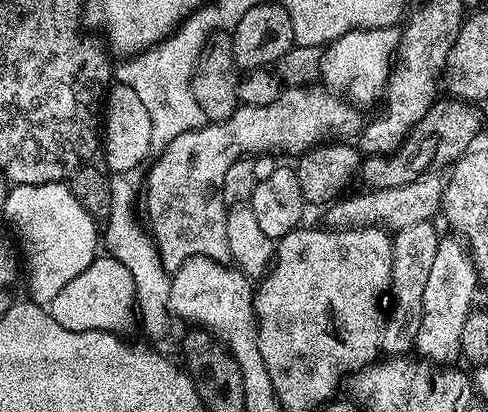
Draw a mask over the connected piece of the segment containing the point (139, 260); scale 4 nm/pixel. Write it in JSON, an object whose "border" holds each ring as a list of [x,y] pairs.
{"border":[[[130,173],[121,174],[111,183],[112,214],[105,223],[105,250],[132,273],[138,313],[142,316],[147,314],[143,318],[144,332],[151,338],[163,338],[170,332],[171,322],[173,323],[172,315],[168,313],[171,308],[171,274],[163,266],[154,238],[141,222],[139,227],[139,222],[135,219],[137,186],[135,190],[135,182],[131,178],[134,177]]]}

